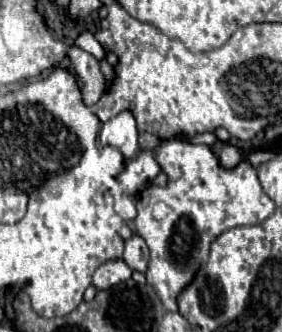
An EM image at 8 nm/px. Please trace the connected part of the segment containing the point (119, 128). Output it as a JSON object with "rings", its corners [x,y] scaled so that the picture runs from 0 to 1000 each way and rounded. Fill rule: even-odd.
{"rings":[[[436,334],[415,352],[365,370],[351,419],[365,443],[372,437],[408,443],[415,455],[429,455],[443,479],[472,479],[493,461],[493,437],[486,437],[479,352],[465,346],[465,334]]]}

